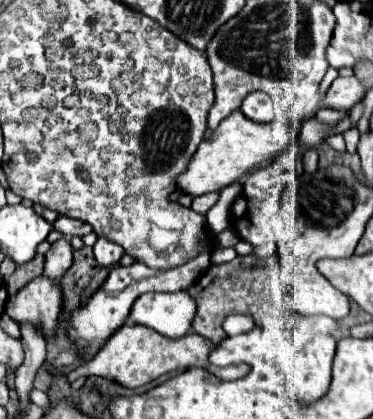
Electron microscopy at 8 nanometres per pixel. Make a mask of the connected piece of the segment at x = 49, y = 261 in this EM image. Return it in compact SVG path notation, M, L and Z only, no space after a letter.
M60 238L52 244L50 252L46 254L46 266L44 266L44 276L52 276L56 280L62 278L62 272L66 272L66 268L70 268L72 264L72 246L66 238Z

